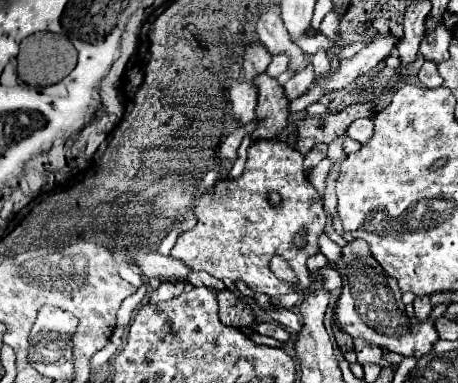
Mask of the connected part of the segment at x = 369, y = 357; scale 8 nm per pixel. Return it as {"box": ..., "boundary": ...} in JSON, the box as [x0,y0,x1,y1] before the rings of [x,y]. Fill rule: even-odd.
{"box":[353,339,391,367],"boundary":[[[353,339],[353,349],[355,349],[357,359],[359,359],[361,365],[367,365],[367,363],[379,363],[381,367],[391,365],[383,359],[381,347],[377,347],[375,343],[365,343],[365,339]]]}

